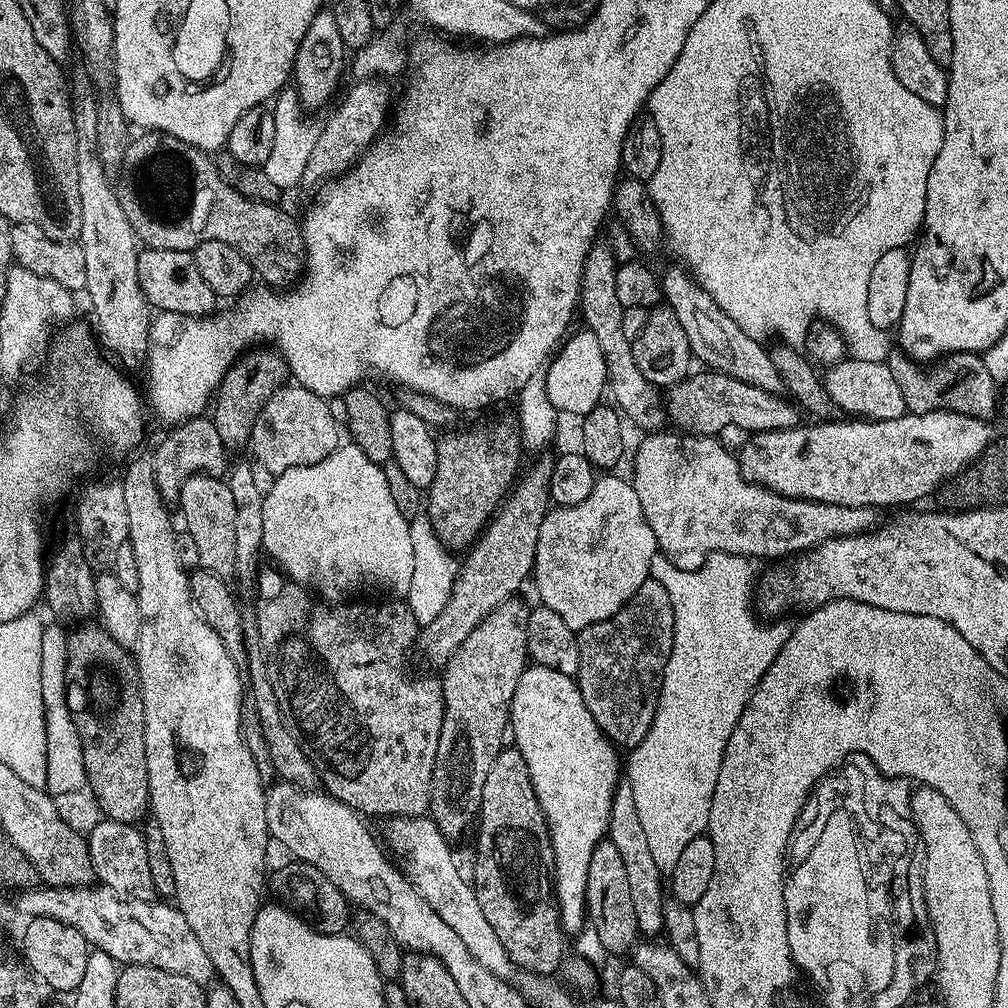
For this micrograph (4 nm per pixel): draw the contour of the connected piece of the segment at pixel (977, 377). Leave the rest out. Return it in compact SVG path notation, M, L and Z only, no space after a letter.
M889 351L886 361L890 374L902 389L911 415L930 414L931 412L953 412L966 414L979 420L988 420L996 412L997 380L991 376L984 365L983 355L975 352L953 352L933 363L927 372L925 365L911 360L904 351Z

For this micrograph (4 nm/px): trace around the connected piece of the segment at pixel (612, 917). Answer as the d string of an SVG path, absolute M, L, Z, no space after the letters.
M607 838L601 840L594 850L594 858L590 860L588 871L586 896L588 898L587 923L598 934L605 953L609 957L627 957L641 939L641 934L638 930L638 918L634 915L634 905L630 899L630 881L626 878L622 857L618 855L612 840Z

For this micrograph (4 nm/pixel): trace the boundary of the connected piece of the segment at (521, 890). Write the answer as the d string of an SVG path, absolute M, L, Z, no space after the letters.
M514 746L500 749L486 782L482 785L482 802L478 817L480 834L476 838L476 880L474 887L476 897L486 914L486 922L494 926L498 942L506 946L516 967L537 974L552 974L556 963L564 956L564 939L566 933L560 924L560 911L556 900L554 883L554 865L556 856L552 852L552 839L548 833L548 819L544 816L542 806L534 794L534 782L526 766L526 758Z

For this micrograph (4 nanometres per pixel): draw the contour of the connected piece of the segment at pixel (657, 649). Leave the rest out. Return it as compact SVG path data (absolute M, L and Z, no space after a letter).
M649 578L638 586L638 594L626 602L618 614L594 626L586 626L577 635L580 663L592 668L612 668L616 676L624 672L624 688L581 687L584 705L617 749L631 750L646 738L654 722L660 701L660 682L674 642L674 606L666 586Z

